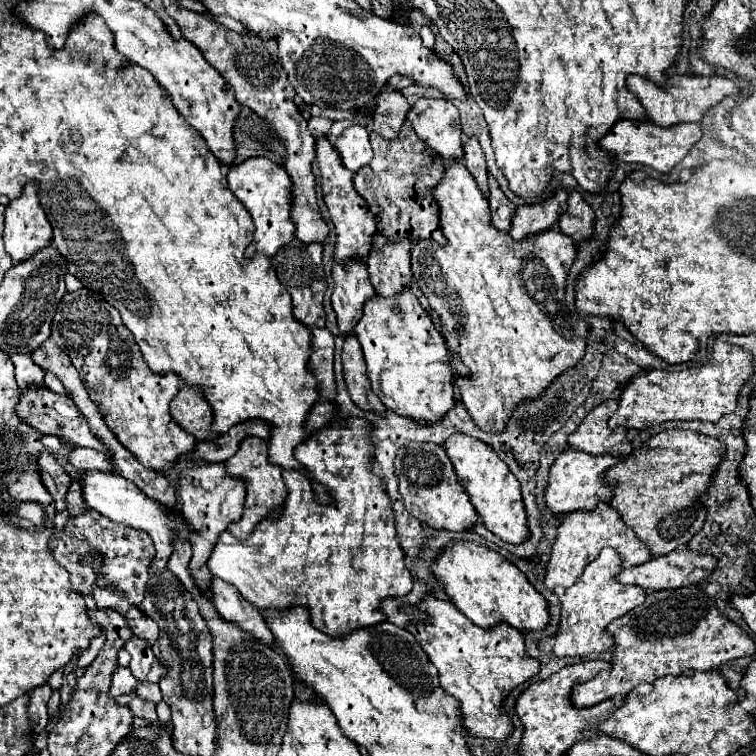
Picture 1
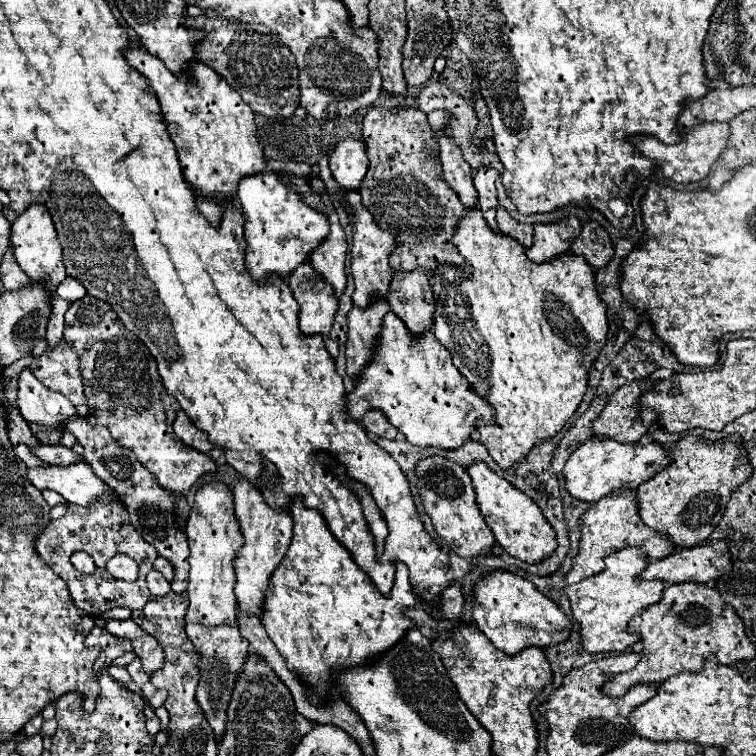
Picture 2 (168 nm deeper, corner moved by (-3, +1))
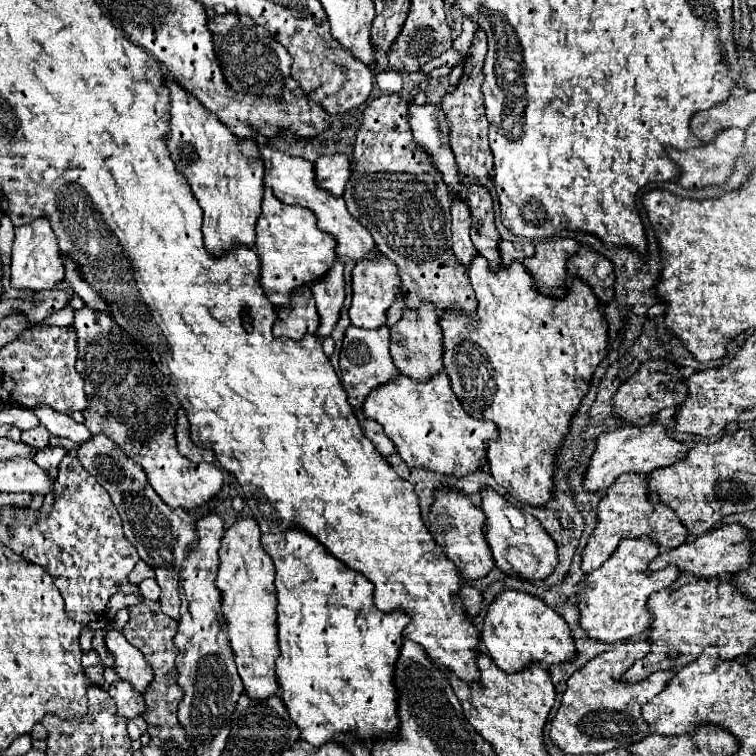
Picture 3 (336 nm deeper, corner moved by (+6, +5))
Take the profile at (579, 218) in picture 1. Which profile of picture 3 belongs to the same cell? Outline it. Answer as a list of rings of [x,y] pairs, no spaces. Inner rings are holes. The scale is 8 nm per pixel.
[[[580,248],[578,254],[568,260],[568,274],[574,278],[582,278],[602,304],[612,302],[614,298],[612,262],[604,260],[594,250]]]

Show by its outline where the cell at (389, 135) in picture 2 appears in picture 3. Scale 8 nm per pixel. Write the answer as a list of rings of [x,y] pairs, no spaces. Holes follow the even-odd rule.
[[[386,94],[386,96],[380,96],[376,100],[372,100],[366,108],[364,108],[364,122],[362,122],[362,128],[358,130],[358,138],[356,138],[356,148],[354,148],[354,170],[352,170],[352,176],[346,184],[346,190],[344,190],[344,200],[346,200],[346,206],[350,210],[350,214],[362,222],[362,226],[372,234],[372,238],[376,240],[376,246],[382,254],[386,254],[386,258],[390,258],[396,266],[398,266],[398,276],[402,280],[402,286],[406,288],[406,292],[410,292],[414,298],[418,300],[428,300],[432,302],[440,312],[444,310],[450,310],[452,306],[456,310],[462,310],[466,312],[468,316],[476,316],[476,296],[474,296],[474,290],[470,286],[470,278],[464,270],[464,266],[458,262],[458,258],[454,256],[452,252],[452,240],[450,240],[450,208],[452,208],[452,200],[450,200],[450,192],[448,192],[448,186],[444,186],[442,182],[442,176],[440,172],[434,168],[434,164],[430,162],[428,154],[414,142],[414,136],[412,136],[412,130],[410,130],[410,122],[408,122],[408,102],[400,96],[400,94]]]

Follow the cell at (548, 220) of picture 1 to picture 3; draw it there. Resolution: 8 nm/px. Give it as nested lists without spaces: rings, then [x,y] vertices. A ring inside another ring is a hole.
[[[554,238],[544,244],[536,244],[536,254],[524,260],[524,268],[534,274],[536,290],[552,298],[560,298],[566,292],[568,276],[566,262],[578,252],[580,244],[572,238]]]

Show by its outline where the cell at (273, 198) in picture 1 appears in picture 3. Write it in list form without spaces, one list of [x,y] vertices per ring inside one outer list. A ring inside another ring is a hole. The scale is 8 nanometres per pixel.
[[[264,190],[262,216],[256,224],[256,244],[254,250],[260,256],[262,272],[260,284],[264,294],[274,306],[292,308],[290,296],[300,286],[310,286],[324,278],[336,262],[336,240],[322,232],[316,224],[316,214],[308,208],[288,206],[280,202],[272,190]]]

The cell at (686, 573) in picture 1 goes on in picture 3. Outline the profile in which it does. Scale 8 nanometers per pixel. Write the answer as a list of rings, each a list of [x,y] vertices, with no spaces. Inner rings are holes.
[[[724,524],[722,528],[710,530],[702,536],[698,536],[696,540],[688,540],[686,544],[662,552],[658,554],[652,562],[650,562],[650,570],[662,570],[666,566],[678,566],[682,572],[688,574],[696,574],[702,578],[716,578],[720,574],[736,574],[740,570],[746,570],[746,566],[750,566],[750,554],[752,552],[752,542],[748,538],[748,530],[744,530],[744,526],[740,524]]]

